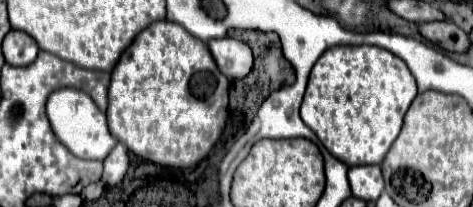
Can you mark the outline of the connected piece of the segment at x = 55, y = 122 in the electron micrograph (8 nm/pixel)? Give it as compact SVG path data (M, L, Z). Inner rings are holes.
M59 88L47 98L47 118L57 140L77 158L85 160L105 160L113 150L117 140L111 136L107 128L105 114L97 108L89 94L77 88Z

